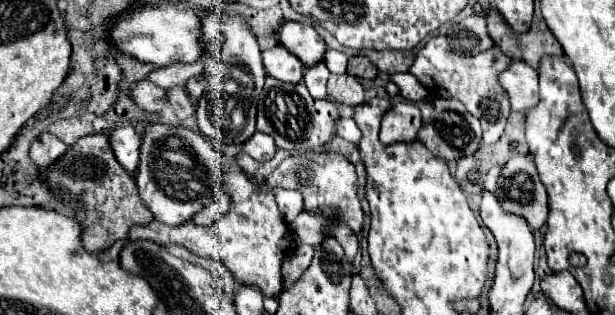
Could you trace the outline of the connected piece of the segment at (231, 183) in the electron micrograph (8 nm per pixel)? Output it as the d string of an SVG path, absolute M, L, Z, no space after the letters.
M216 143L216 149L224 159L224 177L220 185L232 199L232 207L230 207L230 213L226 213L226 219L220 219L214 227L200 227L200 225L194 225L194 221L168 227L154 219L148 225L132 227L128 239L154 241L158 245L182 245L190 249L194 255L212 257L226 267L232 265L230 271L240 283L254 285L264 295L278 295L278 291L282 291L280 265L282 265L282 259L288 255L288 251L292 253L294 241L290 239L286 231L286 223L282 215L278 215L274 197L262 193L262 189L256 187L256 181L250 179L232 157L224 157L224 145Z

